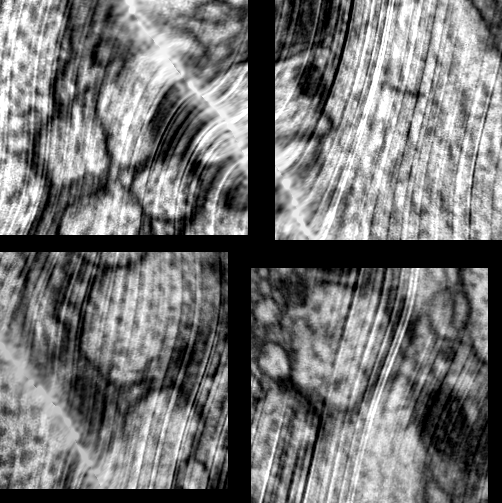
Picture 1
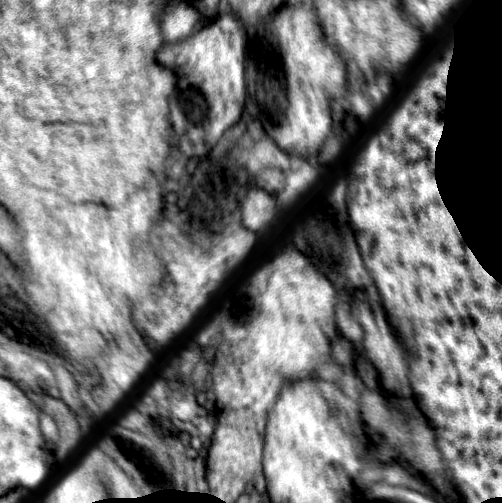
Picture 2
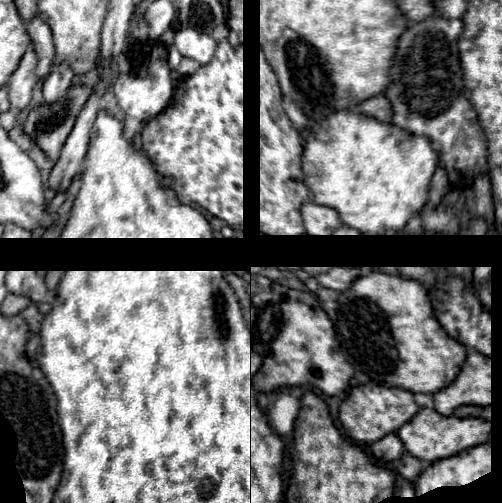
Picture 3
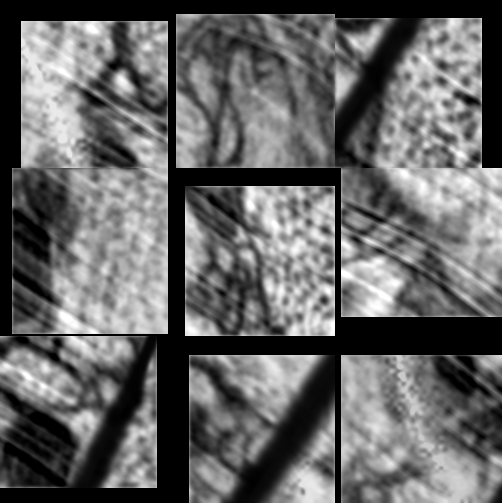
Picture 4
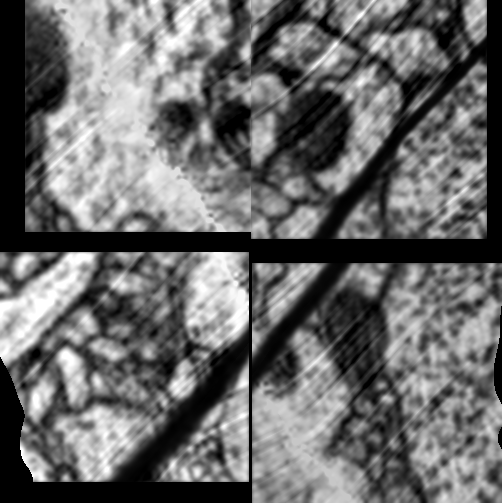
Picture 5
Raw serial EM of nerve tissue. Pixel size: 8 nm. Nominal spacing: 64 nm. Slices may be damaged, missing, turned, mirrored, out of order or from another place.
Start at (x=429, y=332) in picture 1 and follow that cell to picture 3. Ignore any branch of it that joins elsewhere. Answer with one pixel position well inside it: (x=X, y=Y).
(x=56, y=85)

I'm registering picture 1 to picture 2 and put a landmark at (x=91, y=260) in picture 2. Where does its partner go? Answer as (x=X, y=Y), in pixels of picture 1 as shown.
(x=358, y=484)

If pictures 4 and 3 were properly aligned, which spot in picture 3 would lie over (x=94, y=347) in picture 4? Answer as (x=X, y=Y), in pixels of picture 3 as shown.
(x=440, y=441)

